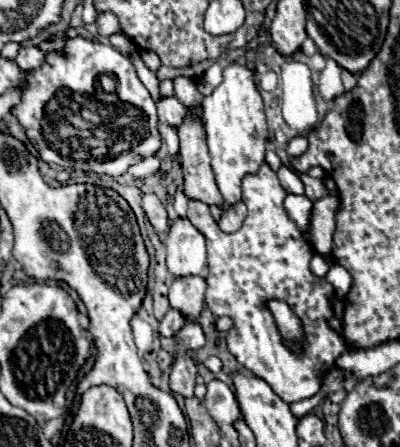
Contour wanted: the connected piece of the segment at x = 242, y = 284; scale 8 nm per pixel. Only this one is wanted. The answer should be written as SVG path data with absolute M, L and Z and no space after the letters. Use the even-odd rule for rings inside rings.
M264 163L258 173L242 179L242 201L248 205L248 217L236 233L222 233L216 221L212 221L208 205L200 201L188 201L188 219L206 237L206 305L214 315L230 315L234 319L226 337L230 353L242 367L264 379L282 401L296 403L320 391L320 377L332 369L334 359L346 349L346 343L342 333L328 329L334 287L310 271L314 251L304 233L288 217L282 205L284 197L286 191L276 173ZM264 299L282 299L300 317L306 331L302 355L292 353L284 345L272 315L264 311Z

